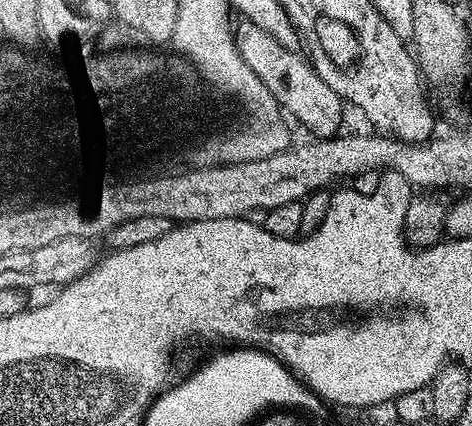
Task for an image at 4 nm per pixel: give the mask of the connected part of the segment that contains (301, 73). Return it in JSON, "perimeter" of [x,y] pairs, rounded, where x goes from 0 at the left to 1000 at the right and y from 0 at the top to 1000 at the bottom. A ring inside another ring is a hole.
{"perimeter":[[[515,49],[508,56],[508,63],[506,56],[502,63],[506,117],[521,134],[536,171],[544,171],[544,181],[553,181],[557,197],[574,211],[574,223],[593,254],[606,268],[610,261],[629,286],[644,289],[661,308],[659,317],[678,329],[716,319],[722,308],[718,296],[727,289],[727,258],[731,258],[725,228],[706,218],[706,209],[697,209],[689,190],[680,190],[667,160],[631,117],[600,113],[595,99],[536,54]]]}

